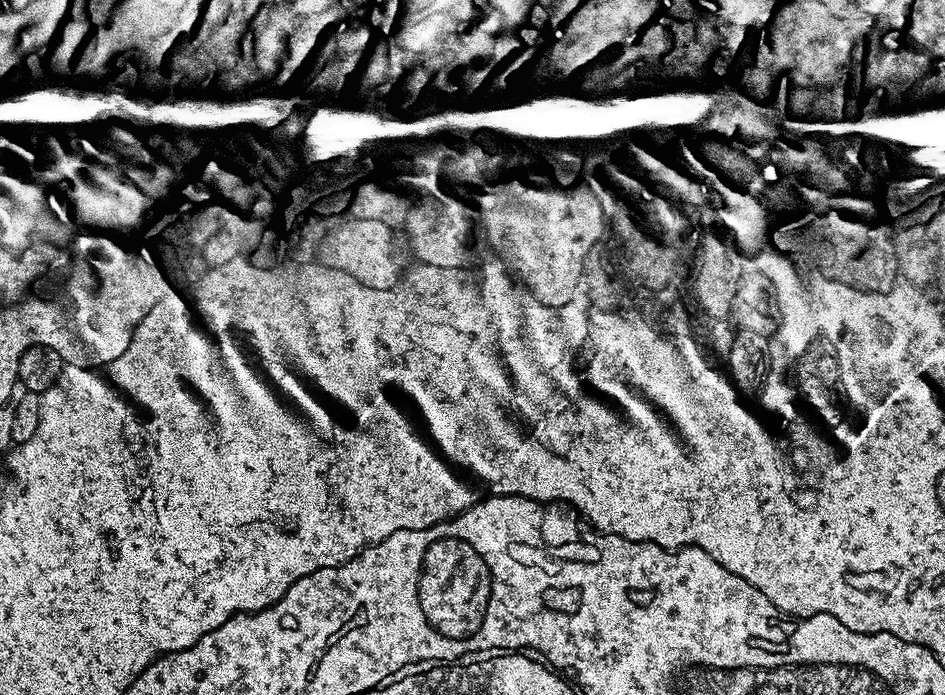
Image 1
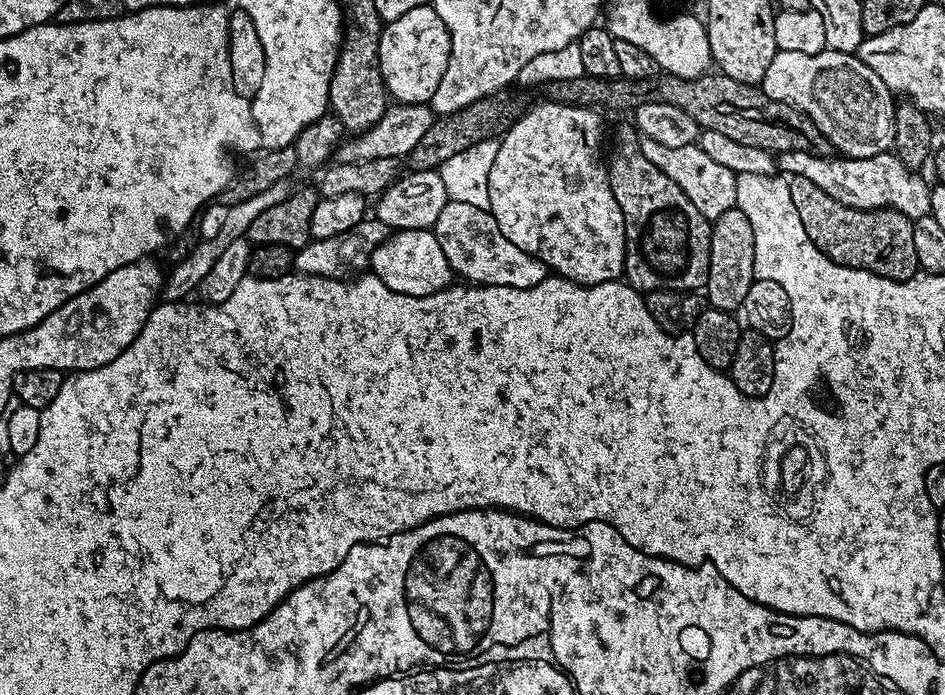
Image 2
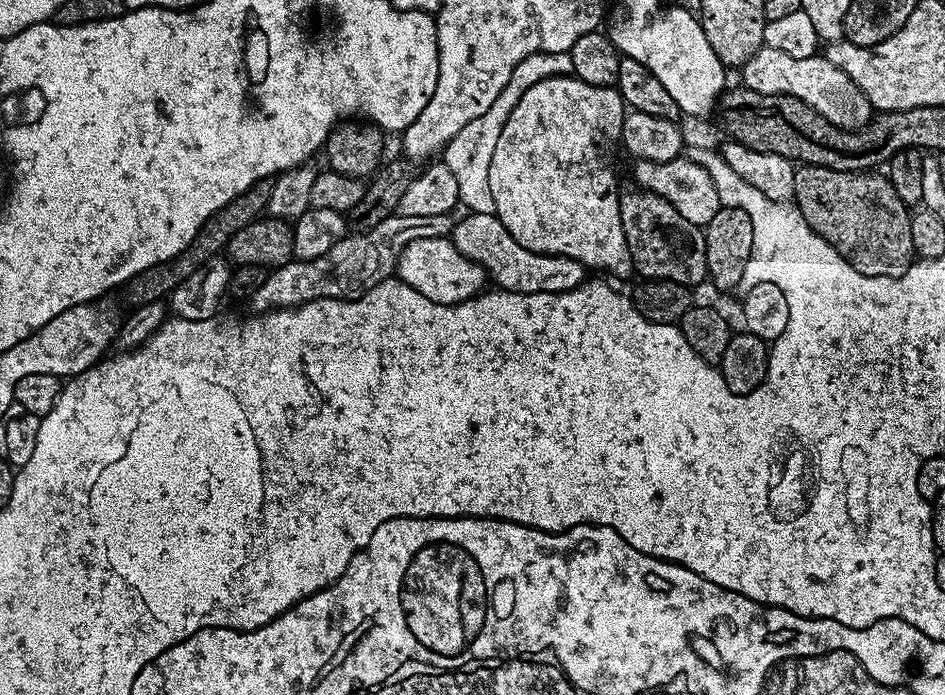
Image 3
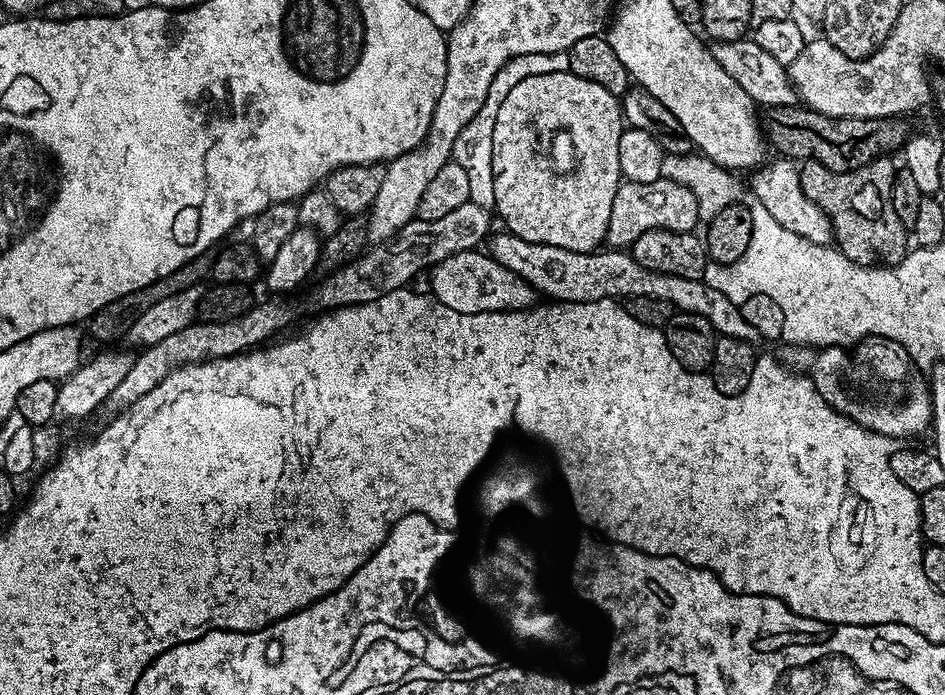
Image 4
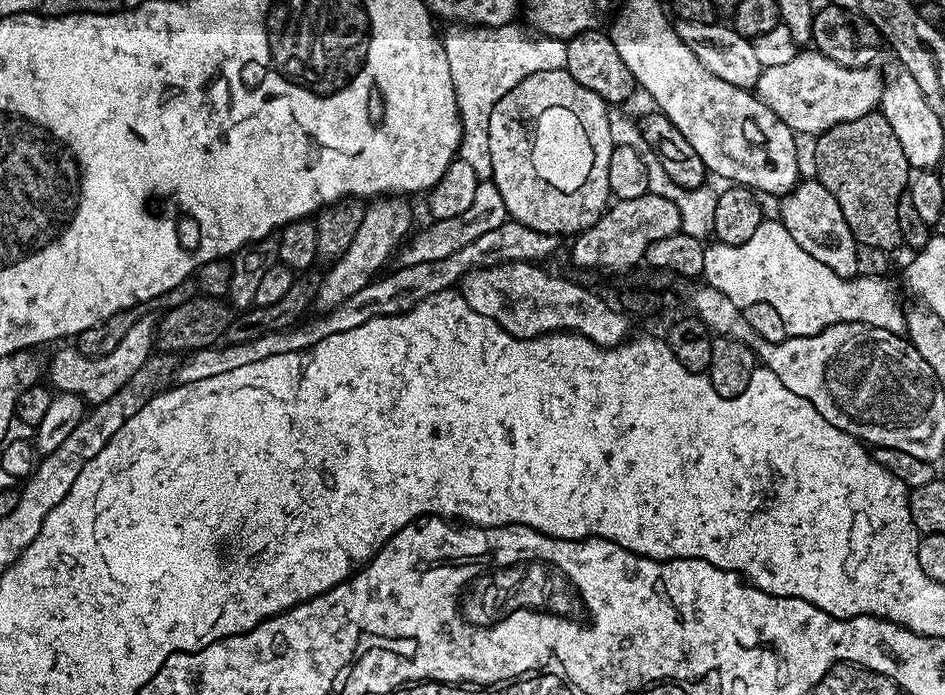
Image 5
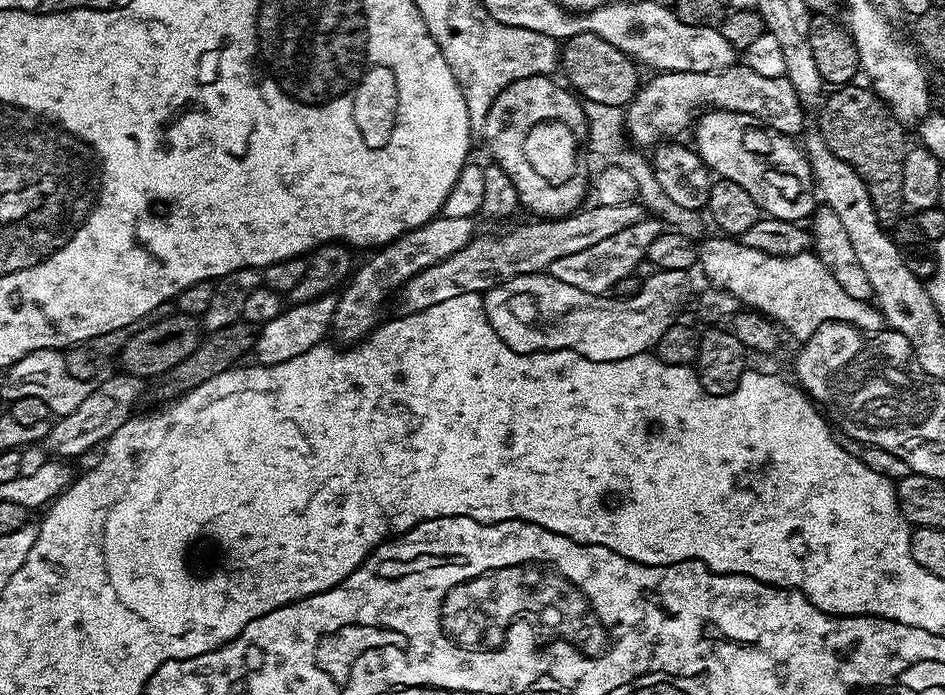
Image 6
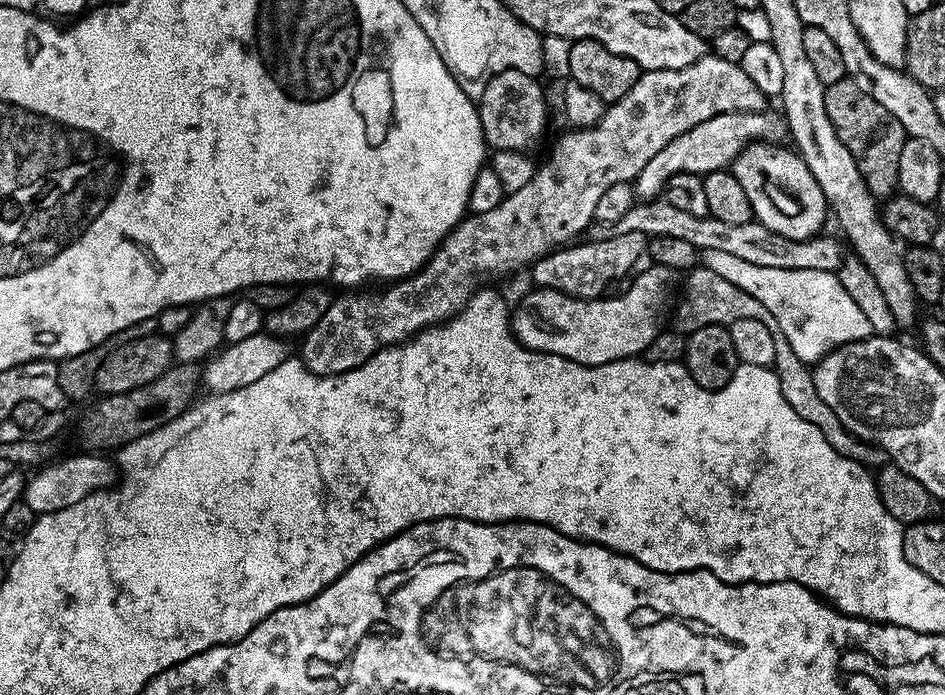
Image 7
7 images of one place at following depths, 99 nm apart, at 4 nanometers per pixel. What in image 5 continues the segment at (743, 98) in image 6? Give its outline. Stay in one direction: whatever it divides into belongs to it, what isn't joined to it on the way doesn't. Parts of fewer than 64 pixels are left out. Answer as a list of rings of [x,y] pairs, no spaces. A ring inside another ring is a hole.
[[[808,50],[797,51],[786,66],[763,69],[754,89],[754,95],[770,106],[793,134],[819,134],[879,109],[882,79],[875,67],[847,68],[815,50],[804,51]]]

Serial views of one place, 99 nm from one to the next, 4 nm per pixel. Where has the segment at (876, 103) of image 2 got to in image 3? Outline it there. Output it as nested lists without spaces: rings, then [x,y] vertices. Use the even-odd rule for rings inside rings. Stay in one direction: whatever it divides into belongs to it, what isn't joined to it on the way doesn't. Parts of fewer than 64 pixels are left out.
[[[763,47],[742,65],[742,72],[743,87],[751,92],[798,98],[818,110],[826,122],[834,122],[834,126],[839,128],[865,128],[873,119],[874,109],[863,90],[823,55],[790,58],[790,54],[782,54],[782,50]]]

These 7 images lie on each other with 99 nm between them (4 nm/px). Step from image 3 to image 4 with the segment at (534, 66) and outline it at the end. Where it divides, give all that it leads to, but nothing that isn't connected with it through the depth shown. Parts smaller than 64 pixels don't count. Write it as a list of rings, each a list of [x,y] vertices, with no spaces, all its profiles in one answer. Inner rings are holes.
[[[551,52],[550,54],[522,54],[514,56],[494,78],[490,90],[486,94],[486,102],[466,126],[462,126],[462,134],[454,142],[452,160],[462,170],[466,170],[468,184],[470,185],[469,200],[486,209],[491,209],[494,205],[494,170],[492,169],[492,151],[494,150],[494,118],[498,118],[498,106],[502,106],[506,94],[522,82],[522,78],[527,76],[537,76],[538,74],[554,74],[555,72],[567,72],[570,68],[570,58],[567,52]]]

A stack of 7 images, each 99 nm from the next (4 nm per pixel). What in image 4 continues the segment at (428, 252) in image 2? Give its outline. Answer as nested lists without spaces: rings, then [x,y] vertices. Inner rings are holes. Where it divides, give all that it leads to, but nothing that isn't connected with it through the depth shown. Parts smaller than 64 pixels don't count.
[[[479,249],[460,251],[458,254],[433,265],[432,295],[455,313],[476,314],[498,311],[520,311],[531,307],[536,300],[536,291],[508,267],[502,266],[489,253]]]

